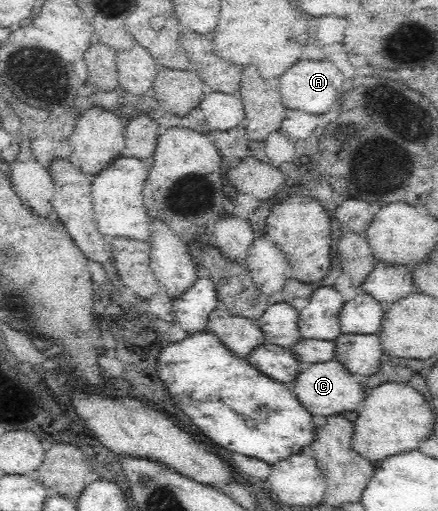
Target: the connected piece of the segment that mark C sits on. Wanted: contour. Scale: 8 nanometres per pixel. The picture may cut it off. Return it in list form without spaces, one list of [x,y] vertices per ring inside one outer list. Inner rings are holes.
[[[336,360],[311,364],[297,376],[290,388],[312,416],[341,416],[347,412],[359,411],[368,396],[367,389],[363,389],[355,376]]]

